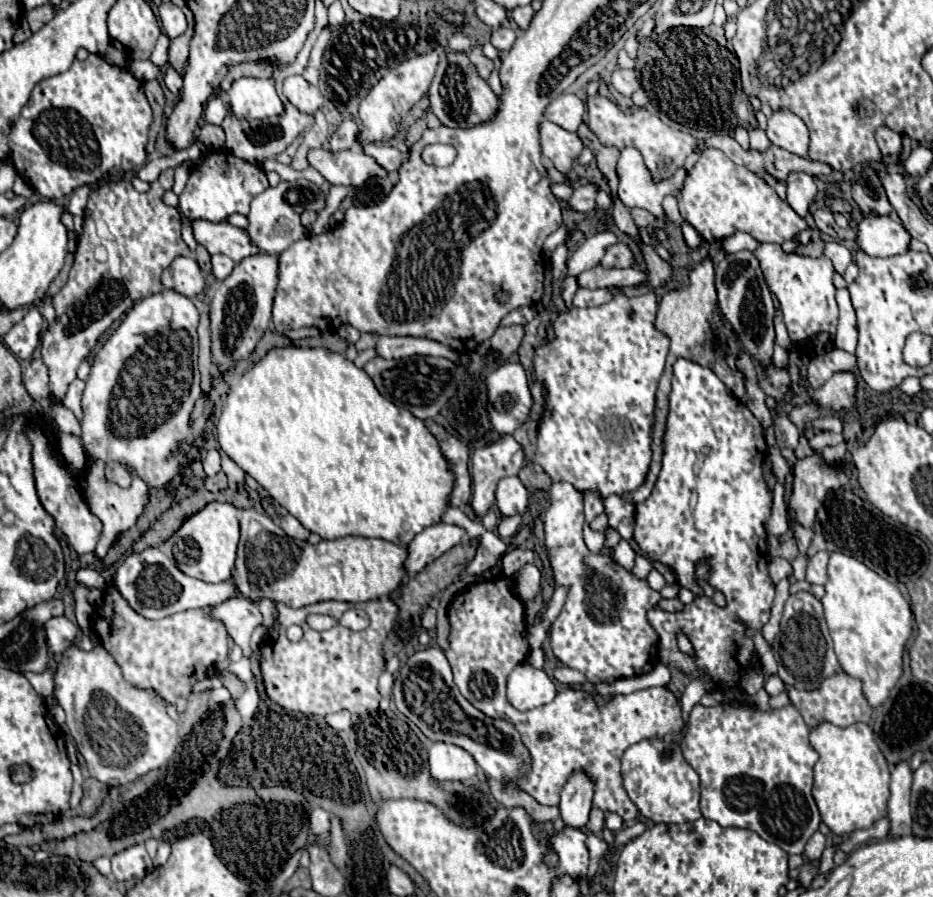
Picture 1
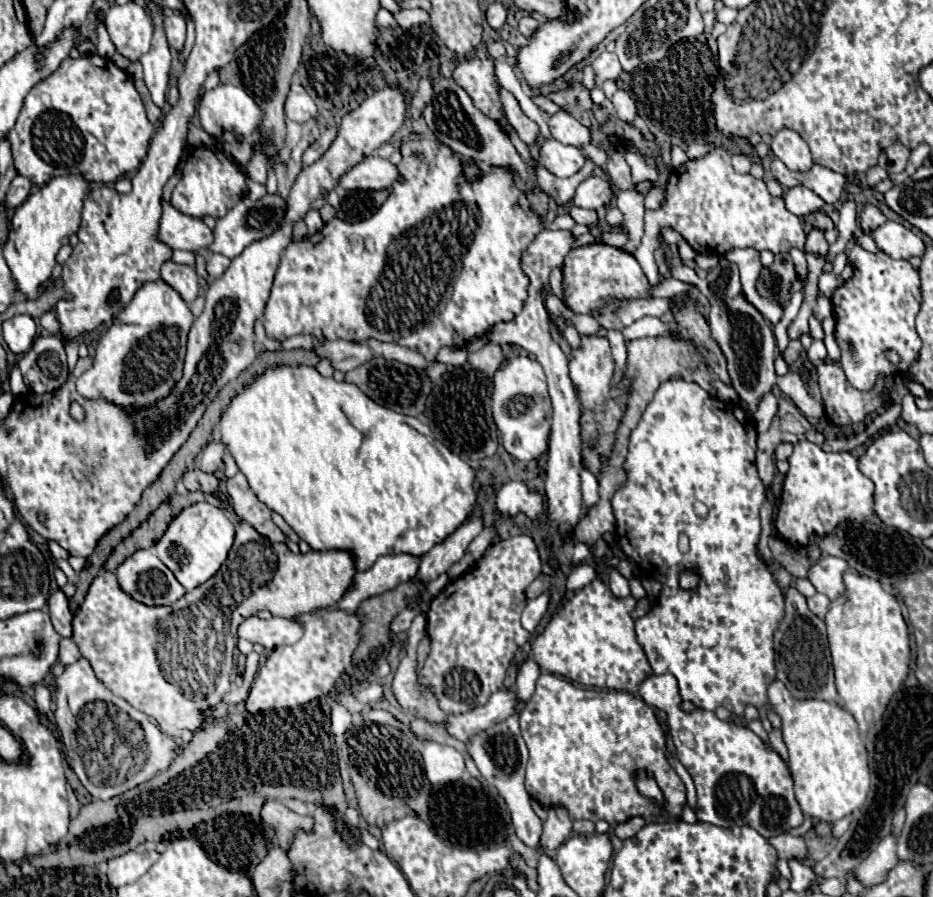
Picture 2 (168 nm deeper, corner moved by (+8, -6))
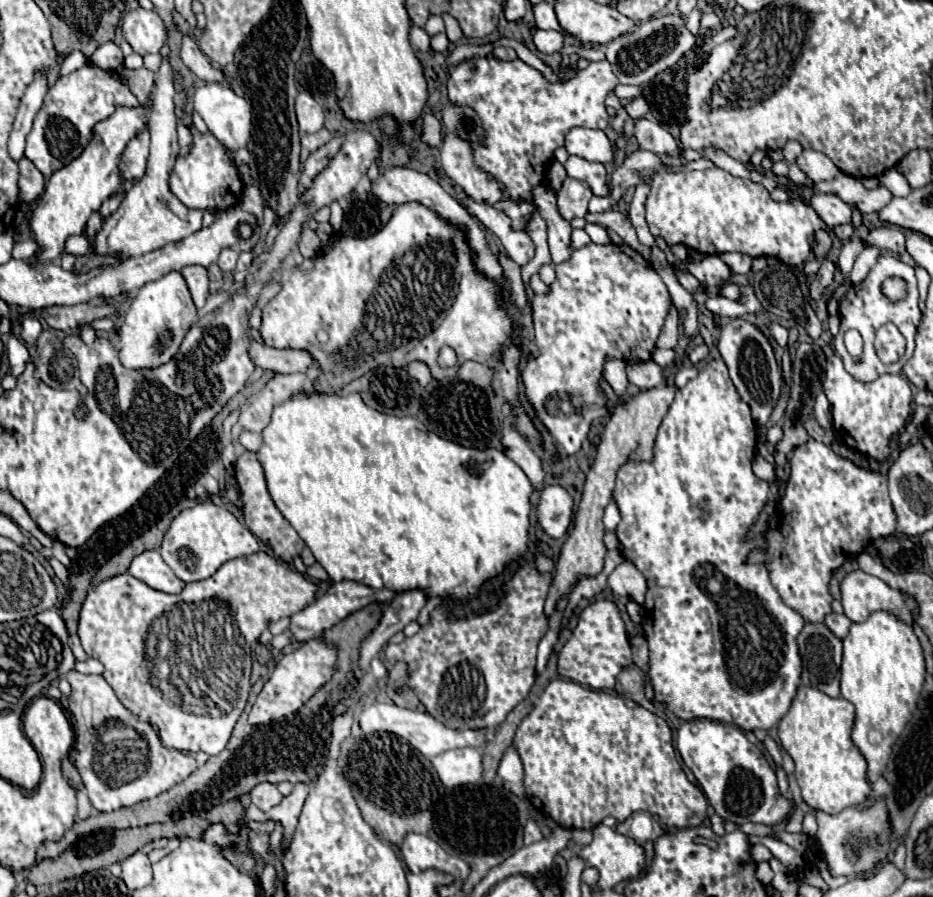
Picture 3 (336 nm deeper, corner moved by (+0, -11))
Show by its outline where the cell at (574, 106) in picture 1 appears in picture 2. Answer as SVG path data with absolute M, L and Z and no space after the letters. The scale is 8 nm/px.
M568 112L554 114L548 120L548 126L550 126L552 136L562 144L570 144L570 146L576 146L576 148L582 148L584 144L590 144L590 130L586 126L582 126Z

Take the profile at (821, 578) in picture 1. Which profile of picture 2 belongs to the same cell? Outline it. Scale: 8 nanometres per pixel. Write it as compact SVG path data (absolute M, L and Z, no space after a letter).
M826 556L824 560L818 560L816 566L810 572L810 582L816 586L818 592L826 594L830 600L844 598L846 586L844 586L844 574L860 574L858 570L852 570L844 558L832 558Z

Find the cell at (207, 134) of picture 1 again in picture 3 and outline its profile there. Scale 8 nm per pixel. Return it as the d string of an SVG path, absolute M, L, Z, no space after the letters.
M123 69L120 77L126 81L126 85L130 87L130 91L138 97L140 103L148 105L150 95L152 95L152 85L154 85L154 73L148 69L128 70Z

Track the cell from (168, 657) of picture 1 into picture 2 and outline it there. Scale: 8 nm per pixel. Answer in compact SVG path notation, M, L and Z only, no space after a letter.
M238 522L236 540L224 566L220 566L210 582L186 592L184 598L174 606L144 606L120 590L114 572L100 570L90 584L84 602L74 614L72 640L80 648L82 656L90 662L96 678L100 678L100 682L112 694L124 698L136 710L152 716L166 736L180 738L184 732L198 732L206 724L206 712L222 702L224 694L230 692L236 628L244 618L254 616L260 610L270 610L274 616L292 618L320 608L330 608L344 596L352 584L354 572L356 568L350 552L312 550L308 554L292 554L286 544L270 542L250 524Z

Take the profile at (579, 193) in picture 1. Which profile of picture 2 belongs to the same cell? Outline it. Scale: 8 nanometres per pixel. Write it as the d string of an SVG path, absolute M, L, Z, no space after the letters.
M590 176L578 186L574 196L574 206L596 210L596 208L608 206L612 198L614 198L612 184L602 176Z

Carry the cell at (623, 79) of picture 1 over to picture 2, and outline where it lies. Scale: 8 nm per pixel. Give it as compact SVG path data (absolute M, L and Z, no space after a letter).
M618 90L618 92L612 96L612 104L614 104L614 108L616 108L618 118L620 118L624 124L634 124L636 106L634 106L632 98L630 98L624 90Z

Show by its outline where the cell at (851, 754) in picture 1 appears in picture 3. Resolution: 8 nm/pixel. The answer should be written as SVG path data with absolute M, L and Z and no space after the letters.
M798 687L790 711L778 725L782 747L796 763L796 781L802 789L802 799L814 811L840 813L846 807L862 805L870 795L868 763L860 749L852 743L854 707L846 699L832 699L812 687Z

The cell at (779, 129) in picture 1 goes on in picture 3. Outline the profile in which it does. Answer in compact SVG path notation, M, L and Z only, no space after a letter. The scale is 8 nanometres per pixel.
M810 149L802 151L802 155L796 159L796 165L812 181L826 181L826 179L832 179L832 175L838 173L838 169L832 165L832 161L824 153L810 151Z

